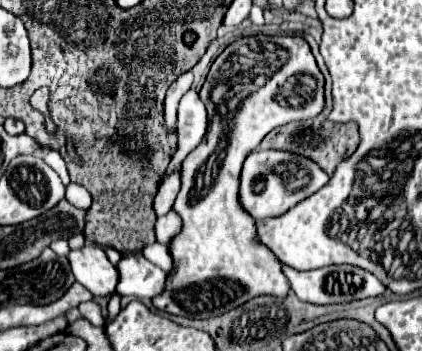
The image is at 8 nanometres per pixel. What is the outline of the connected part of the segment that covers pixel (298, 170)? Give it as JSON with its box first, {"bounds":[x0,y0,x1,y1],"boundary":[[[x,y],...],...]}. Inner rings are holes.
{"bounds":[238,150,328,222],"boundary":[[[260,150],[248,154],[240,174],[240,190],[238,200],[240,206],[256,220],[262,222],[266,218],[278,218],[286,214],[286,210],[294,208],[298,202],[316,194],[328,182],[326,172],[322,172],[308,158],[300,158],[296,154],[278,152],[278,150]]]}

